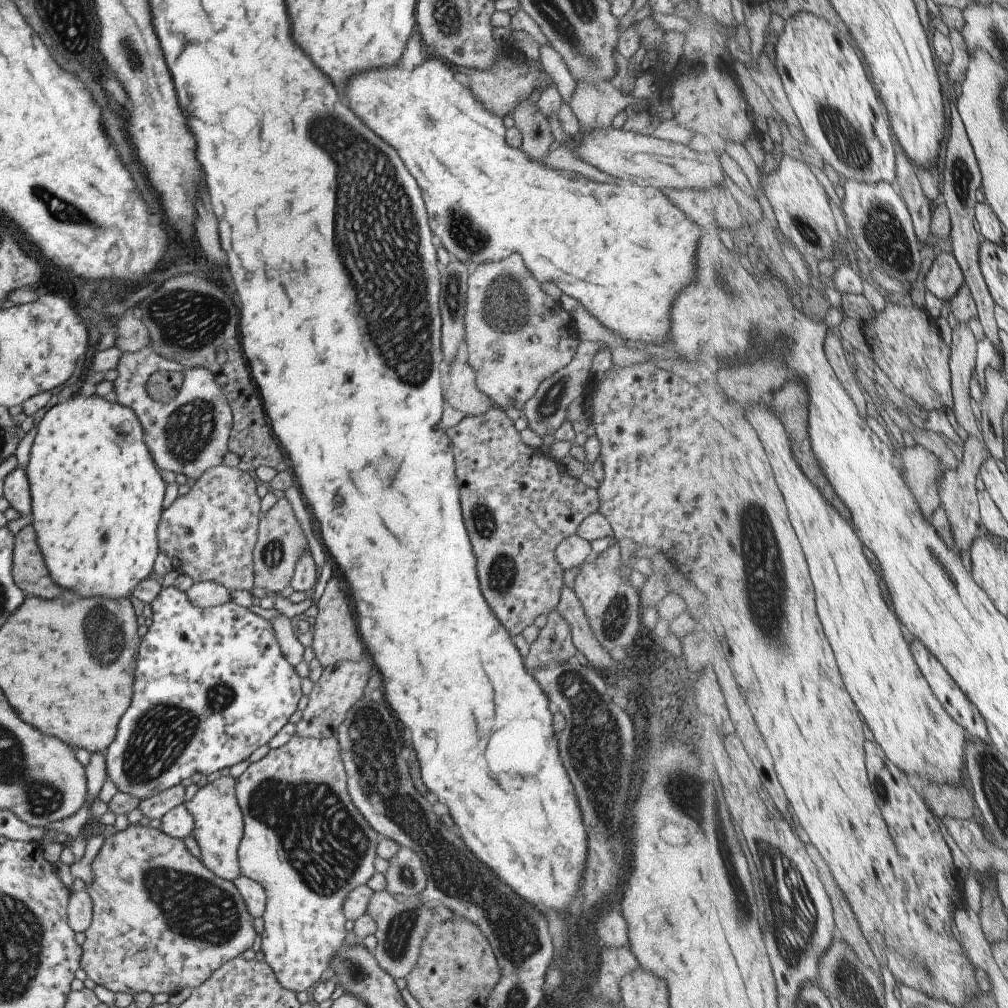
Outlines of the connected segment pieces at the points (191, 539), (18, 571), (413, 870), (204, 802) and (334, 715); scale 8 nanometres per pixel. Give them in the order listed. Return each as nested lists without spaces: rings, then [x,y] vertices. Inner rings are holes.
[[[218,465],[200,475],[195,481],[190,482],[190,490],[185,495],[178,495],[176,500],[169,508],[164,508],[158,525],[158,550],[163,552],[173,563],[175,569],[181,574],[188,574],[193,582],[216,582],[220,586],[226,586],[228,590],[251,590],[254,585],[254,557],[253,550],[258,540],[258,526],[261,519],[260,502],[262,499],[256,493],[256,480],[248,474],[248,471],[239,470],[237,467]]]
[[[32,525],[25,526],[14,537],[12,578],[28,597],[54,599],[67,592],[52,582]]]
[[[401,847],[390,860],[389,867],[384,872],[386,880],[385,891],[390,896],[403,894],[411,897],[420,894],[426,886],[426,874],[422,870],[422,861],[414,850]]]
[[[226,776],[207,782],[183,805],[194,818],[192,836],[198,842],[202,864],[216,876],[234,883],[234,880],[241,875],[237,850],[242,840],[244,826],[243,812],[236,796],[235,779]]]
[[[366,652],[358,662],[342,661],[324,669],[308,694],[309,702],[302,710],[302,718],[296,723],[297,734],[304,738],[323,739],[337,734],[337,728],[346,720],[348,710],[364,696],[372,662]]]

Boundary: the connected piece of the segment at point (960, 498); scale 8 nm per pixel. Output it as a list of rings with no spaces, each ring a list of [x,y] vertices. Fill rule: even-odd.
[[[970,436],[965,444],[964,459],[957,470],[944,468],[943,476],[939,480],[939,492],[943,501],[943,508],[951,521],[955,535],[956,552],[966,552],[972,549],[974,542],[981,536],[980,523],[983,523],[981,516],[981,505],[979,500],[976,480],[981,476],[983,465],[991,458],[985,440],[978,436]]]

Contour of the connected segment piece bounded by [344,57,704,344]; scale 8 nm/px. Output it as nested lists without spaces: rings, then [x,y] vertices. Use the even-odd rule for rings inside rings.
[[[431,57],[412,71],[396,64],[396,66],[382,68],[382,70],[378,68],[378,70],[354,74],[354,78],[350,78],[350,82],[346,84],[344,96],[346,96],[348,106],[352,106],[354,114],[360,116],[362,122],[372,132],[376,132],[382,140],[386,140],[400,154],[402,162],[406,164],[406,168],[410,170],[410,174],[414,176],[414,180],[418,182],[418,186],[422,190],[422,198],[424,198],[426,210],[428,210],[430,230],[442,240],[444,248],[450,254],[454,254],[460,262],[474,262],[474,264],[498,262],[498,260],[504,260],[510,256],[512,252],[518,252],[518,254],[522,254],[526,268],[530,270],[540,285],[544,282],[553,282],[566,296],[570,295],[570,298],[575,298],[577,302],[582,303],[582,306],[590,314],[593,314],[602,326],[612,330],[621,341],[632,340],[632,342],[646,344],[668,342],[668,338],[670,338],[670,308],[672,308],[674,298],[696,280],[697,249],[704,232],[678,208],[674,208],[674,204],[664,194],[664,190],[640,187],[634,183],[621,181],[616,181],[614,184],[600,184],[588,180],[580,174],[568,176],[567,172],[548,168],[541,161],[530,160],[528,154],[524,154],[522,150],[514,148],[514,146],[510,146],[509,142],[506,142],[507,128],[504,126],[503,118],[488,112],[484,108],[484,104],[474,98],[474,94],[464,86],[461,77],[454,74],[453,65],[446,60]]]

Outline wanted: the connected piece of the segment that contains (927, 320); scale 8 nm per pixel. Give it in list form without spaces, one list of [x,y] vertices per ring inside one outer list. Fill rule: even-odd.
[[[888,303],[886,312],[877,313],[874,326],[867,328],[874,343],[873,359],[881,367],[895,388],[926,406],[942,406],[954,409],[952,392],[951,355],[953,350],[946,344],[940,324],[926,308]]]

